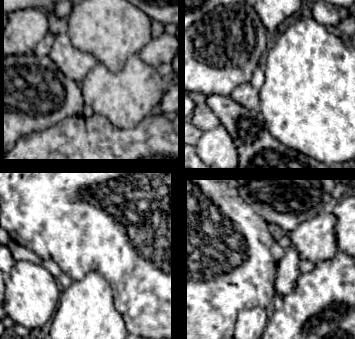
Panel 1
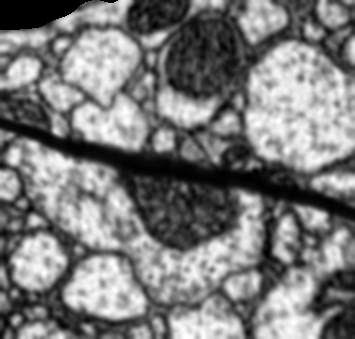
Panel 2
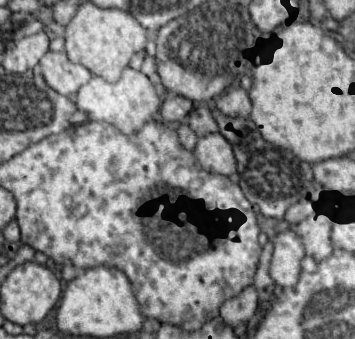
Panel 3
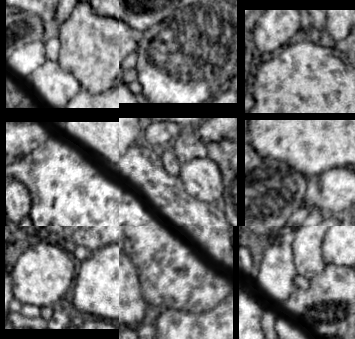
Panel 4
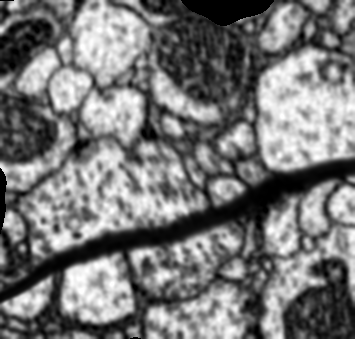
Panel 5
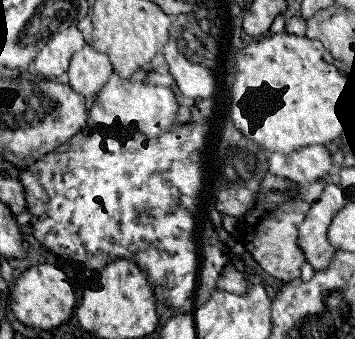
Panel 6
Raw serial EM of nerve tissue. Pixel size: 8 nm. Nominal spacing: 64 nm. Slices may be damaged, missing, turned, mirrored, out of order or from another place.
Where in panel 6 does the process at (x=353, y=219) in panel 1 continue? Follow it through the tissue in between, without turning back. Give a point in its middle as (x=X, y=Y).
(x=354, y=230)

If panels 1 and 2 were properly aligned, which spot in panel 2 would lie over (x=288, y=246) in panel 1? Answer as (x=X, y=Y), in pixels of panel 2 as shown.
(x=280, y=215)

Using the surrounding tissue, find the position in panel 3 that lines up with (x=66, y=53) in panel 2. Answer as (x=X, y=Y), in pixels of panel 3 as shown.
(x=67, y=30)

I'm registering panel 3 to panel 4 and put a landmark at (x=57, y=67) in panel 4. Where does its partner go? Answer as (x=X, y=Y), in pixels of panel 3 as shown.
(x=66, y=57)

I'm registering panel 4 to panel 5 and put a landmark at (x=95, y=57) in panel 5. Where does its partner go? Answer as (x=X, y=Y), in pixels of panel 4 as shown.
(x=83, y=61)

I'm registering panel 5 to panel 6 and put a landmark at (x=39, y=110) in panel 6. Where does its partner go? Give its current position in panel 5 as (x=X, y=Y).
(x=31, y=137)

